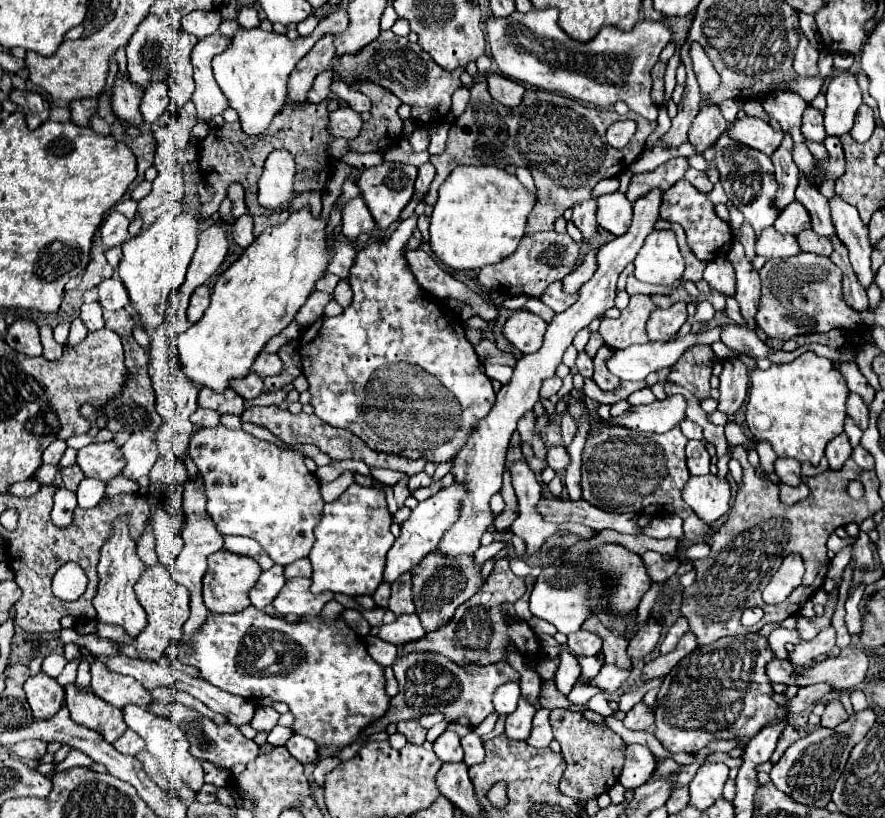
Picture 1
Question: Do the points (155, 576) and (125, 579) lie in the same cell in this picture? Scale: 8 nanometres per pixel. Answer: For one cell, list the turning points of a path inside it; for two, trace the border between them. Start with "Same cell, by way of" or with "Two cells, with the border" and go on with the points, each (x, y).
Two cells, with the border (134, 639), (139, 637), (143, 628), (147, 625), (147, 613), (143, 606), (141, 606), (134, 589), (135, 584), (146, 569)

